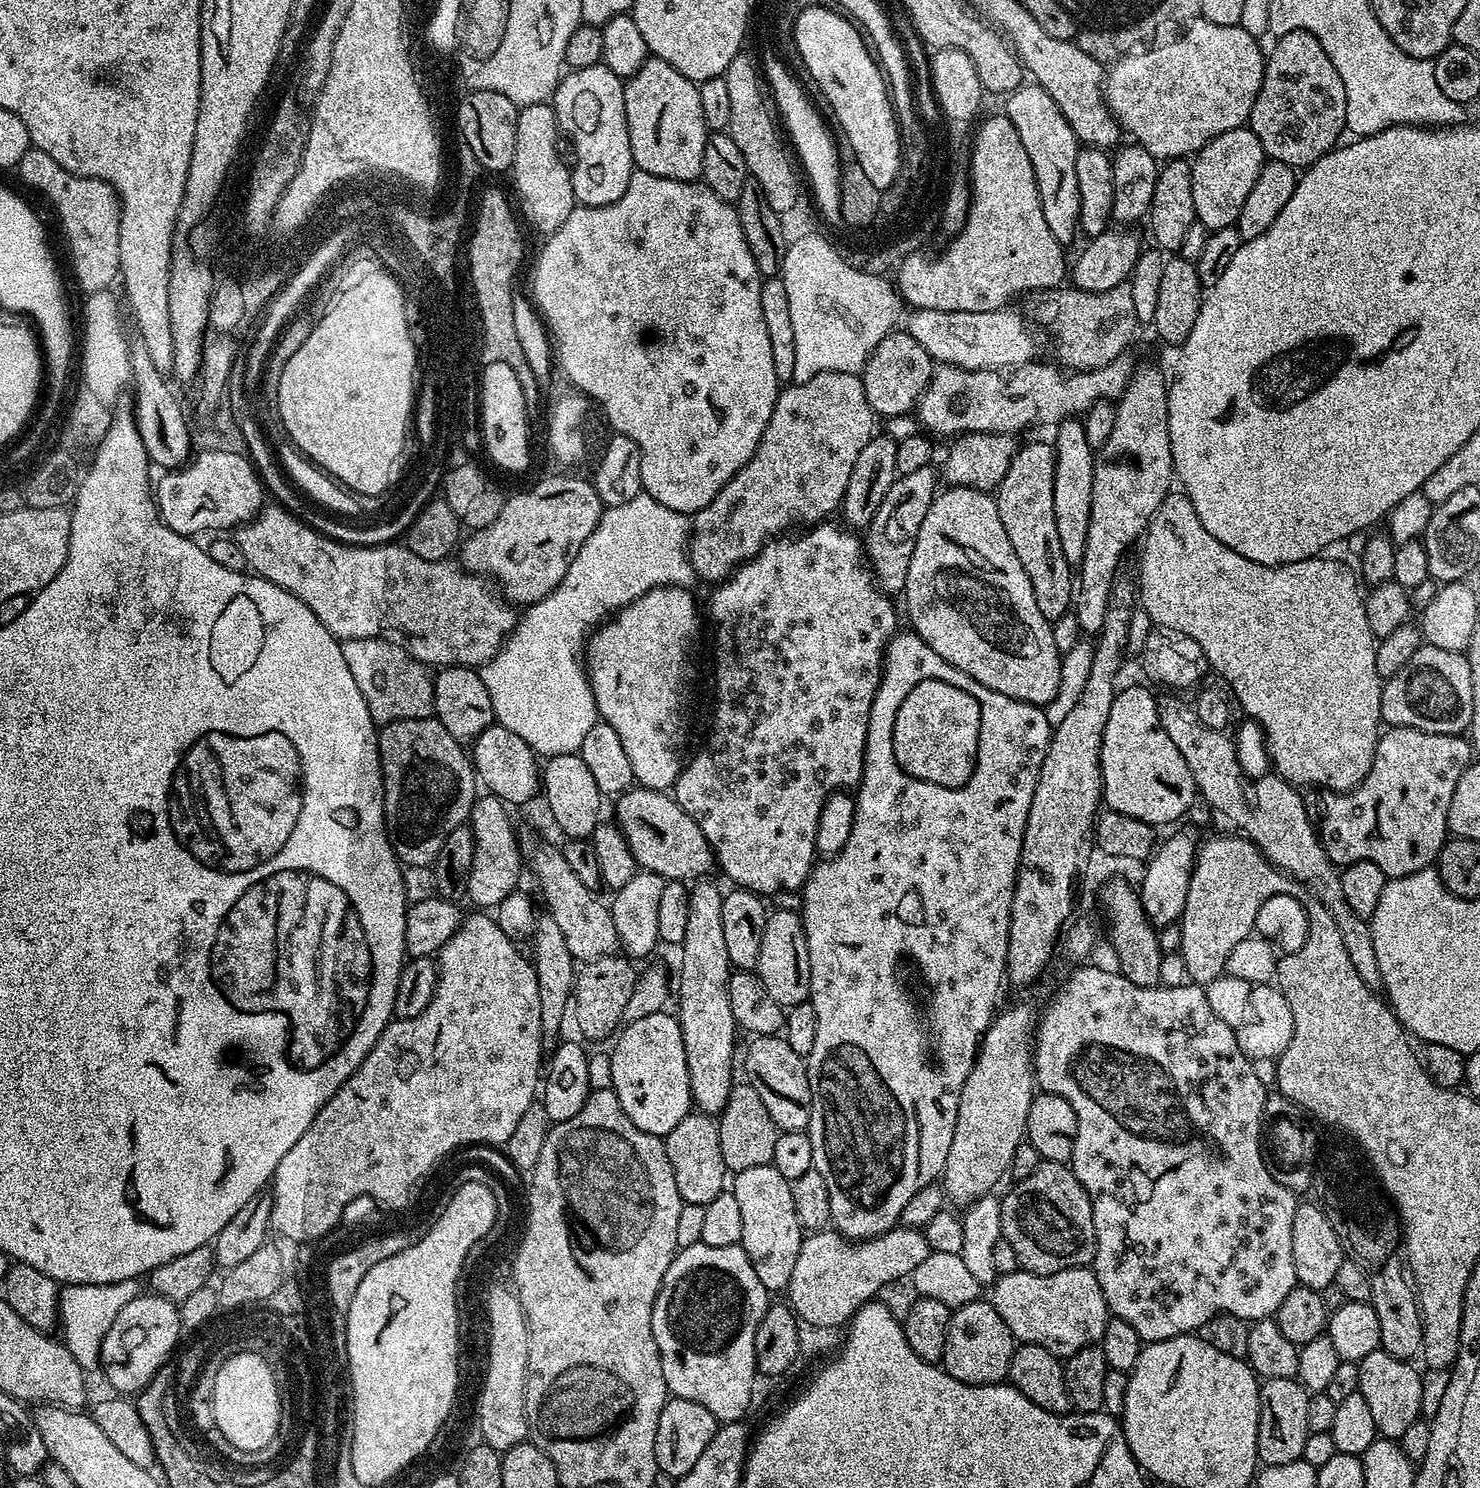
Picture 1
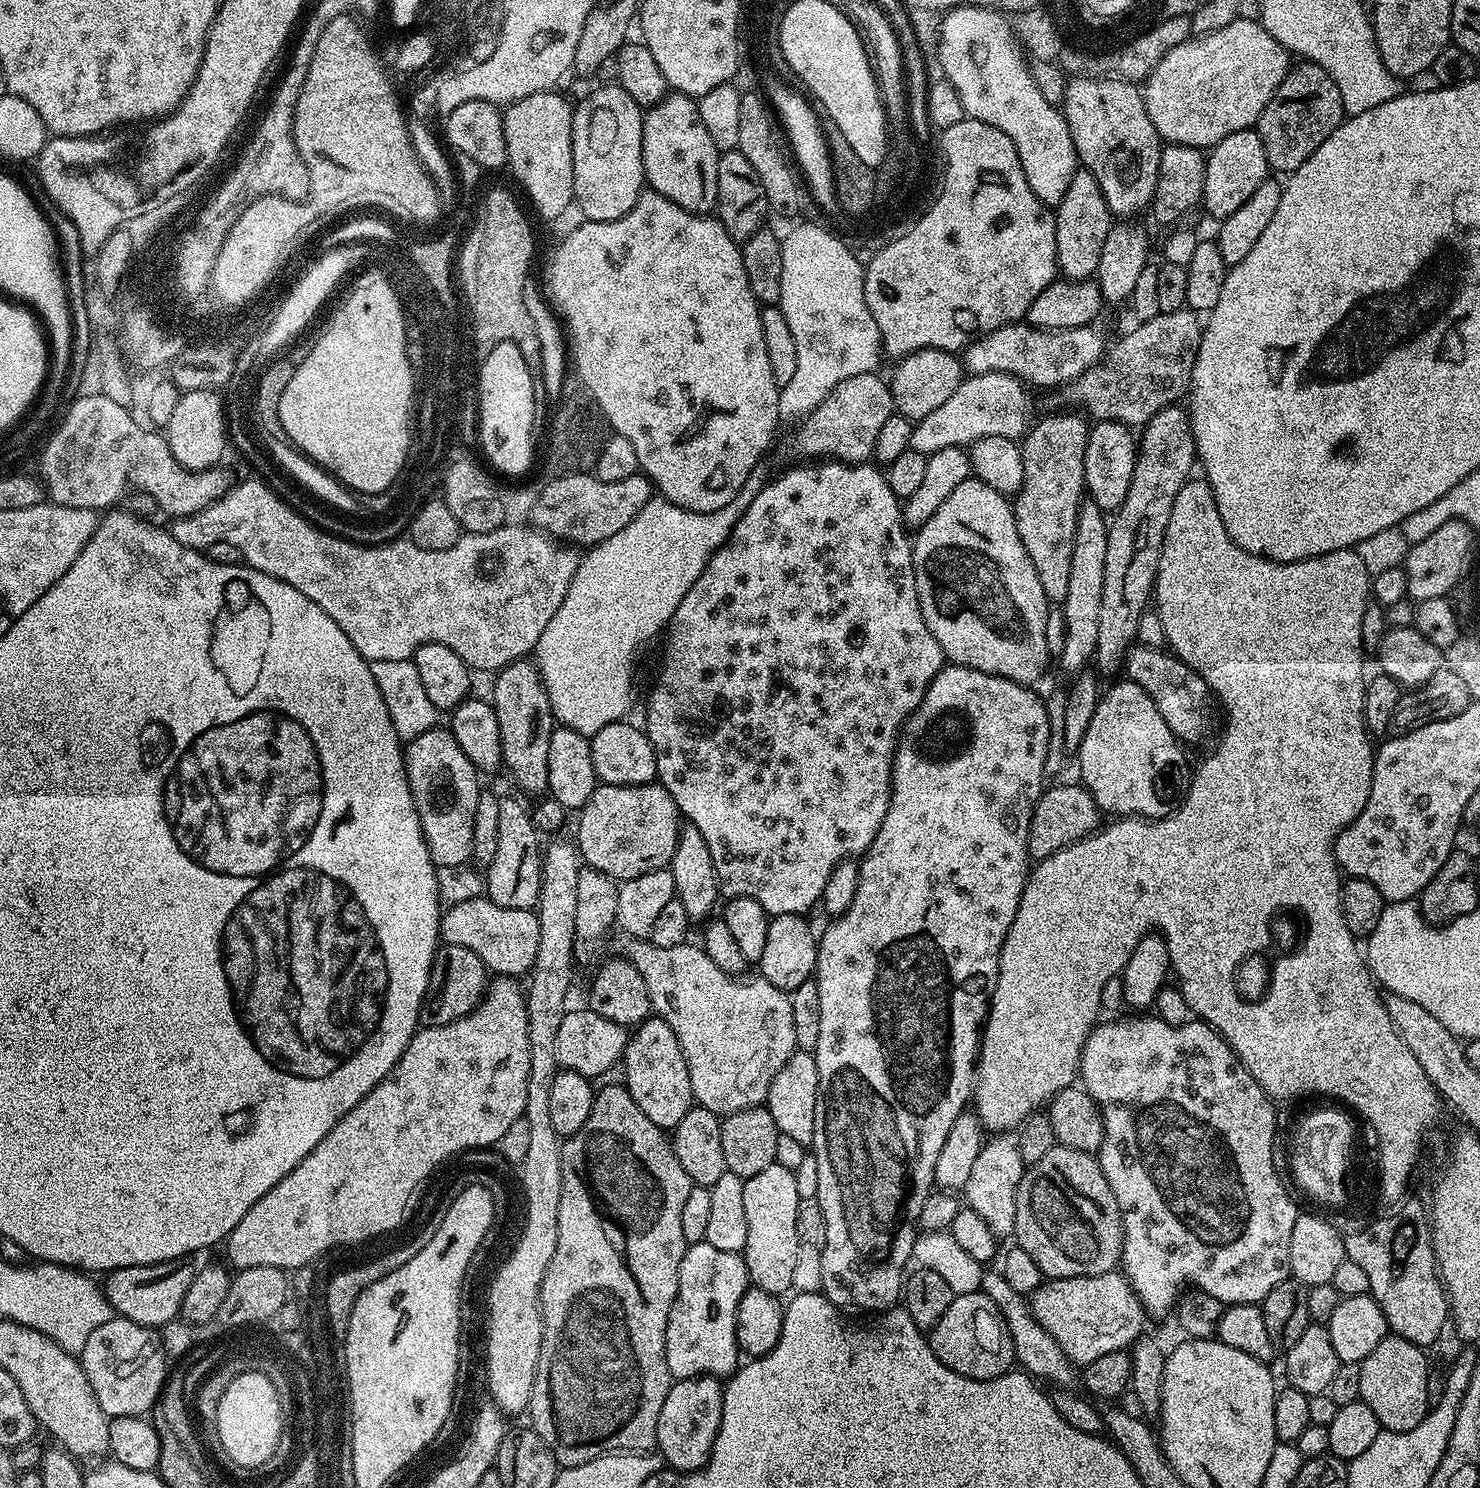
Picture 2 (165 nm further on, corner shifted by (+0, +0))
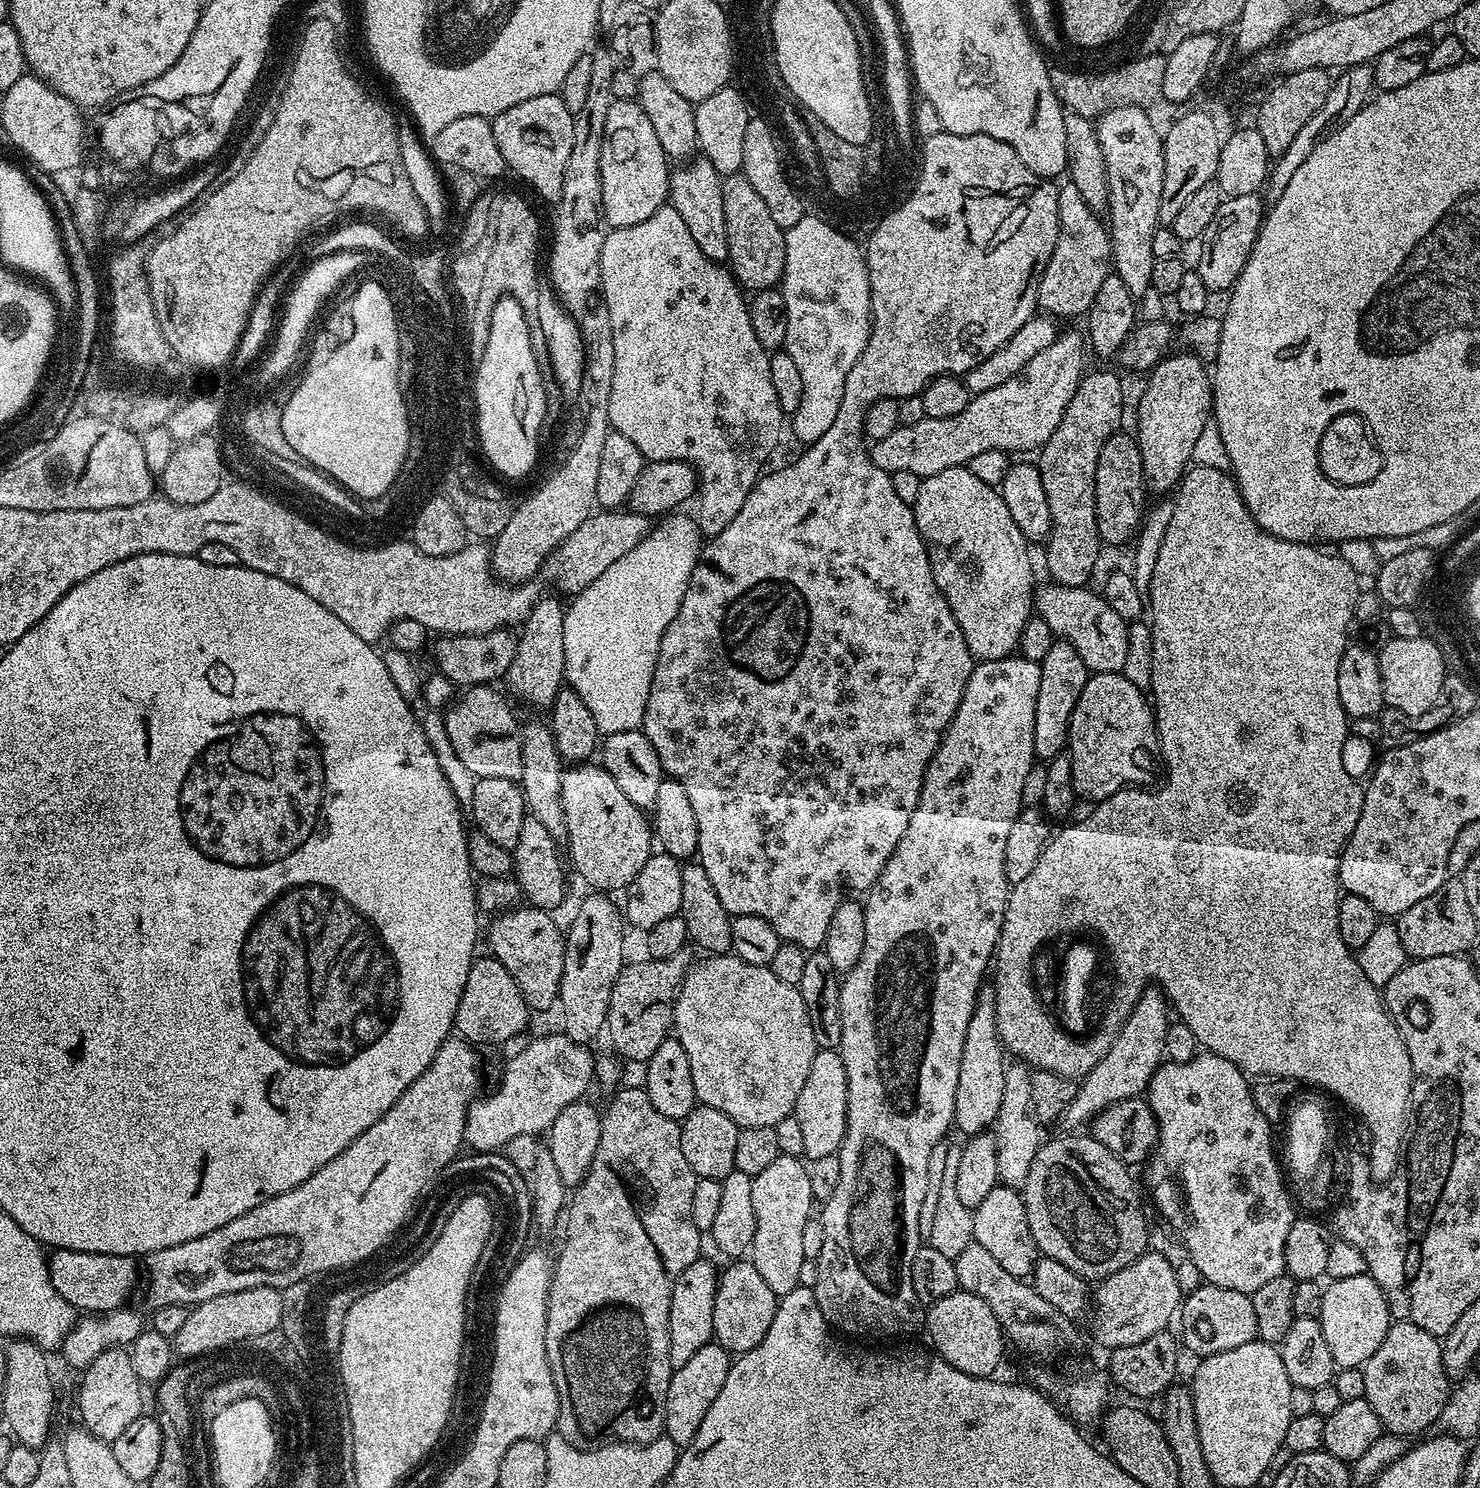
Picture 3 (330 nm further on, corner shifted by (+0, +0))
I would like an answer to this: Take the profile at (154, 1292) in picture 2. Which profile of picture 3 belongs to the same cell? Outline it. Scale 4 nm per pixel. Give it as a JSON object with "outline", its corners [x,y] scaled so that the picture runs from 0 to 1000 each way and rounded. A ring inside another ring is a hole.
{"outline":[[[39,839],[33,845],[32,855],[37,867],[52,881],[59,883],[76,882],[84,878],[93,860],[94,849],[90,845]]]}

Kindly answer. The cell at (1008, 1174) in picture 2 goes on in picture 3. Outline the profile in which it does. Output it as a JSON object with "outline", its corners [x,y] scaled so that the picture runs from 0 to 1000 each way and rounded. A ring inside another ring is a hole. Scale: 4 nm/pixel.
{"outline":[[[691,714],[683,714],[678,720],[677,740],[673,749],[673,754],[670,757],[670,761],[673,764],[673,772],[674,773],[675,794],[679,798],[691,798],[699,776],[704,768],[704,763],[703,763],[704,759],[697,747],[696,741],[697,723],[695,717]]]}

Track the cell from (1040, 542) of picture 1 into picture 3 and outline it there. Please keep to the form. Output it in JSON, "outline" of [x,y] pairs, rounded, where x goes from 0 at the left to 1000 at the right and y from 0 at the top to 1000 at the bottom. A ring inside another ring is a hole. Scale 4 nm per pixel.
{"outline":[[[736,250],[728,257],[728,262],[726,262],[726,267],[723,267],[718,284],[715,284],[715,289],[709,292],[701,304],[704,327],[711,346],[705,376],[708,378],[709,386],[714,389],[711,390],[717,395],[733,394],[743,376],[745,364],[741,350],[739,319],[745,297],[757,287],[757,282],[759,280],[759,257],[751,250]]]}

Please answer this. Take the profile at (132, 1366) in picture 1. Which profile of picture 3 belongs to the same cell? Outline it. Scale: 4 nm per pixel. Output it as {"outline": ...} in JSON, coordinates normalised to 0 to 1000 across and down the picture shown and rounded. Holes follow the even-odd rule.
{"outline":[[[83,905],[73,906],[66,913],[64,913],[61,917],[56,921],[57,928],[54,930],[54,952],[56,959],[64,964],[67,968],[76,968],[91,956],[97,948],[97,935],[93,923],[91,923],[91,918],[87,909]]]}

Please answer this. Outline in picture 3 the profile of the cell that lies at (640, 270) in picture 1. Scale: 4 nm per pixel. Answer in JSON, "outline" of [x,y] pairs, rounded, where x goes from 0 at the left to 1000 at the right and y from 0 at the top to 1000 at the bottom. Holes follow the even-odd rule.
{"outline":[[[449,138],[442,141],[442,144],[436,147],[436,149],[431,149],[422,153],[414,153],[409,158],[405,169],[405,198],[409,208],[412,208],[412,219],[415,222],[415,257],[412,257],[411,286],[423,294],[426,294],[426,297],[431,300],[436,310],[463,309],[464,312],[467,312],[472,323],[473,357],[478,362],[488,359],[488,356],[491,356],[491,353],[496,351],[499,343],[501,343],[501,337],[504,337],[507,329],[514,322],[514,315],[517,314],[516,312],[518,310],[519,306],[524,302],[524,298],[527,296],[527,284],[529,282],[530,284],[531,282],[530,277],[526,273],[526,265],[523,265],[523,259],[520,257],[520,237],[515,233],[515,230],[512,230],[512,224],[509,224],[509,219],[507,219],[506,202],[503,197],[489,177],[478,175],[477,171],[472,168],[472,163],[469,163],[469,159],[466,158],[464,149],[461,149],[458,141]]]}

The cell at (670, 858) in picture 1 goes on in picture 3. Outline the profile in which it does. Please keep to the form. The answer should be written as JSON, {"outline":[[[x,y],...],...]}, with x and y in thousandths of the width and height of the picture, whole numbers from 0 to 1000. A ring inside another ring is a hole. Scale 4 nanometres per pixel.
{"outline":[[[389,512],[382,515],[380,520],[380,544],[382,544],[382,556],[384,564],[382,573],[385,576],[385,581],[389,583],[389,586],[398,594],[398,597],[405,601],[416,601],[424,597],[428,590],[431,590],[431,585],[436,582],[436,579],[442,574],[442,560],[436,544],[428,542],[415,523],[412,523],[411,518],[405,513]]]}

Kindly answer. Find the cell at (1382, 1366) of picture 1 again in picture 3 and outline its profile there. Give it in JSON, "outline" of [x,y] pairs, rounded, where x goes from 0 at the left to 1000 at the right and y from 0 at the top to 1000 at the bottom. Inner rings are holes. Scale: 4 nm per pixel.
{"outline":[[[947,887],[939,889],[934,905],[931,905],[931,907],[928,907],[928,910],[920,918],[923,926],[922,940],[928,945],[928,950],[931,950],[932,959],[936,963],[947,966],[959,966],[962,964],[959,962],[964,962],[967,957],[970,958],[972,955],[980,938],[980,928],[975,919],[974,909],[974,901],[961,894],[961,891]]]}

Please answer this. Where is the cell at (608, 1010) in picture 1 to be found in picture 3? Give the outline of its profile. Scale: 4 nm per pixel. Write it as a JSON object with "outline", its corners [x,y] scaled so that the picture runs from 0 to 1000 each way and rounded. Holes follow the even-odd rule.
{"outline":[[[461,639],[447,645],[434,644],[430,648],[422,647],[412,668],[409,689],[409,696],[414,698],[419,711],[438,713],[442,706],[445,706],[445,703],[447,703],[447,700],[452,698],[455,691],[454,682],[457,669],[459,667],[462,657],[466,653],[465,642],[464,639]]]}

